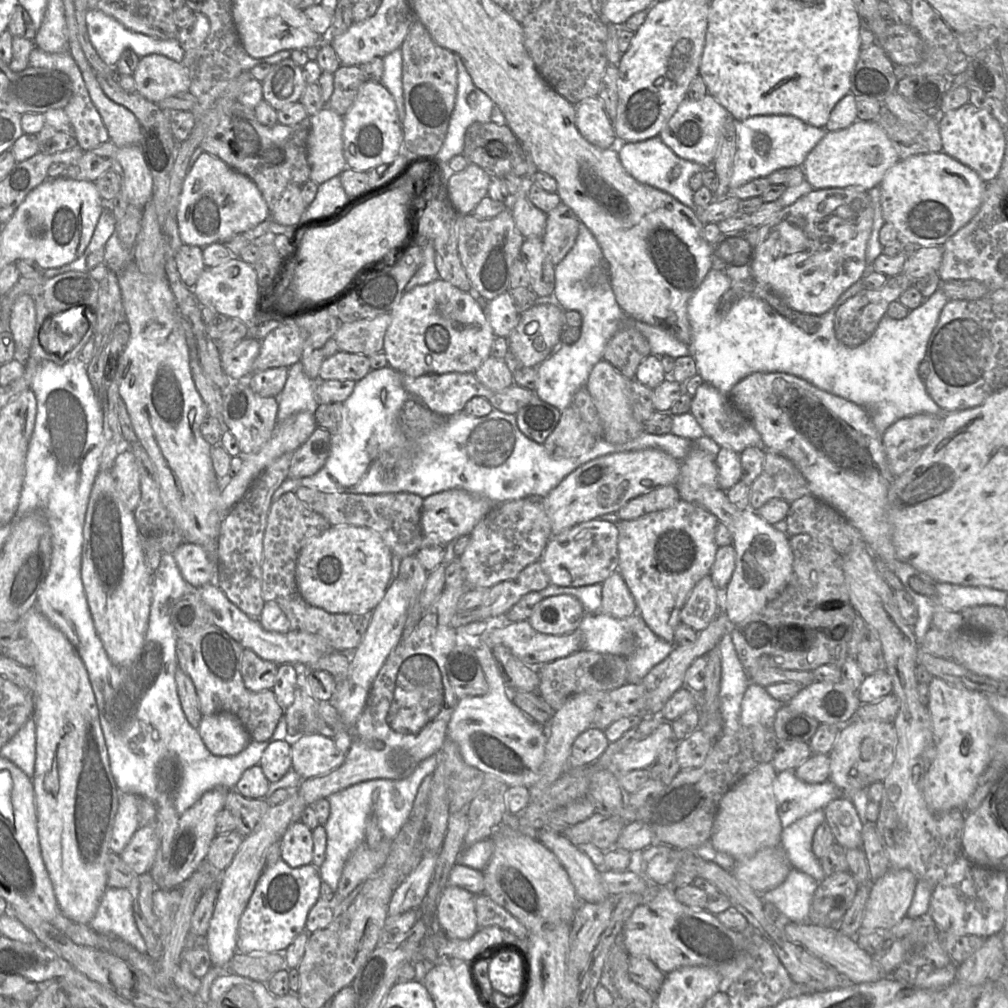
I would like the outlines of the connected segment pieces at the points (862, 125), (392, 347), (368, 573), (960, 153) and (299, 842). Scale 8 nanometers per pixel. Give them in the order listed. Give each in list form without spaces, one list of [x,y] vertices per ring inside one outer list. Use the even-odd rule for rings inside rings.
[[[855,121],[849,127],[828,131],[807,155],[802,170],[805,179],[814,189],[864,188],[866,191],[881,184],[887,171],[900,160],[899,155],[884,129],[876,121]]]
[[[441,278],[404,292],[390,312],[391,323],[384,336],[383,352],[388,366],[413,377],[449,372],[474,373],[490,356],[496,338],[477,297],[473,290],[463,292]]]
[[[331,526],[319,536],[311,538],[301,549],[296,564],[296,583],[304,600],[312,606],[321,608],[329,613],[335,614],[366,614],[371,613],[381,602],[392,578],[392,558],[390,548],[382,539],[381,535],[374,529],[359,526]]]
[[[970,102],[956,110],[941,113],[937,119],[943,152],[973,169],[984,182],[997,178],[1005,154],[1005,133],[988,111]]]
[[[298,821],[292,824],[281,839],[281,859],[290,867],[299,868],[312,864],[312,830]]]

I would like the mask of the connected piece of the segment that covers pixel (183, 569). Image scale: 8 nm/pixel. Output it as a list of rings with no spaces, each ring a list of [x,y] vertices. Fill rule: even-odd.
[[[184,542],[173,553],[182,577],[191,586],[217,584],[218,562],[212,561],[200,545]]]

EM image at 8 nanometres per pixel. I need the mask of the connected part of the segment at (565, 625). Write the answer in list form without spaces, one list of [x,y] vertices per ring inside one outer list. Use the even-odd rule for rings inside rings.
[[[555,595],[538,603],[528,622],[539,633],[559,636],[577,631],[584,615],[578,599],[571,595]]]

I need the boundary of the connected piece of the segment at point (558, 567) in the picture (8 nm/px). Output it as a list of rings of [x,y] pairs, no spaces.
[[[594,519],[552,535],[539,561],[551,585],[581,587],[602,585],[613,572],[618,571],[618,560],[616,523]]]

